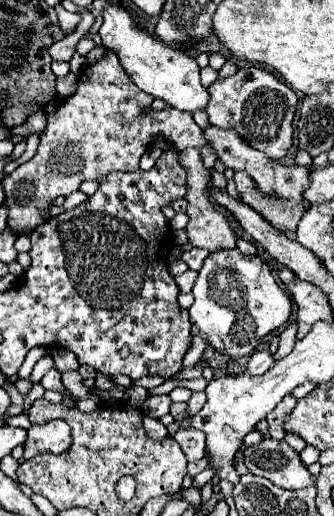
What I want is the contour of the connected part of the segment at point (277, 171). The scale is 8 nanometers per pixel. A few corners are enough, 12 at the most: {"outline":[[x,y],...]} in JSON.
{"outline":[[203,130],[227,168],[247,174],[261,192],[297,202],[307,166],[285,166],[251,148],[237,132]]}

